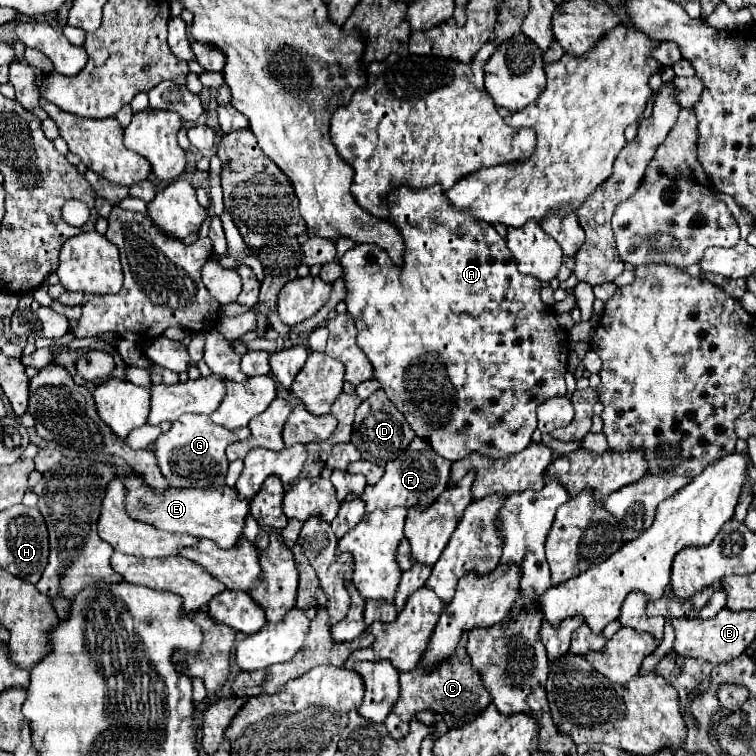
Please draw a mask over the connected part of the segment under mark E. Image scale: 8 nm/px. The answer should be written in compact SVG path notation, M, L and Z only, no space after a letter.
M130 471L124 479L126 487L126 509L128 513L144 523L172 533L188 533L194 537L206 537L222 549L230 549L238 543L244 529L244 517L250 511L248 501L240 501L236 489L232 487L210 487L210 489L176 489L168 487L158 491L142 479L140 473Z

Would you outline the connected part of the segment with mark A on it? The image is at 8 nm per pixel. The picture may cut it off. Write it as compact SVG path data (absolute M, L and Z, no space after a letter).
M432 185L428 189L398 187L390 193L388 207L390 207L390 221L404 235L404 243L406 243L404 267L396 267L390 261L390 257L384 253L384 249L378 249L376 245L356 245L340 259L344 267L344 283L348 289L344 303L348 305L348 313L352 315L358 329L358 337L356 337L358 347L366 353L366 357L370 359L374 367L374 377L378 379L380 387L386 391L388 399L406 417L414 433L420 439L428 441L430 447L436 453L440 453L444 459L460 461L474 451L492 459L520 453L522 449L530 445L532 433L536 431L536 407L550 397L566 395L564 373L568 369L566 365L568 341L566 341L566 333L558 325L556 313L550 307L546 307L540 299L540 281L536 281L536 277L522 275L516 269L516 261L510 249L506 247L506 241L498 235L498 231L492 225L474 221L466 211L454 211L448 199L444 197L444 191L440 189L440 185Z

